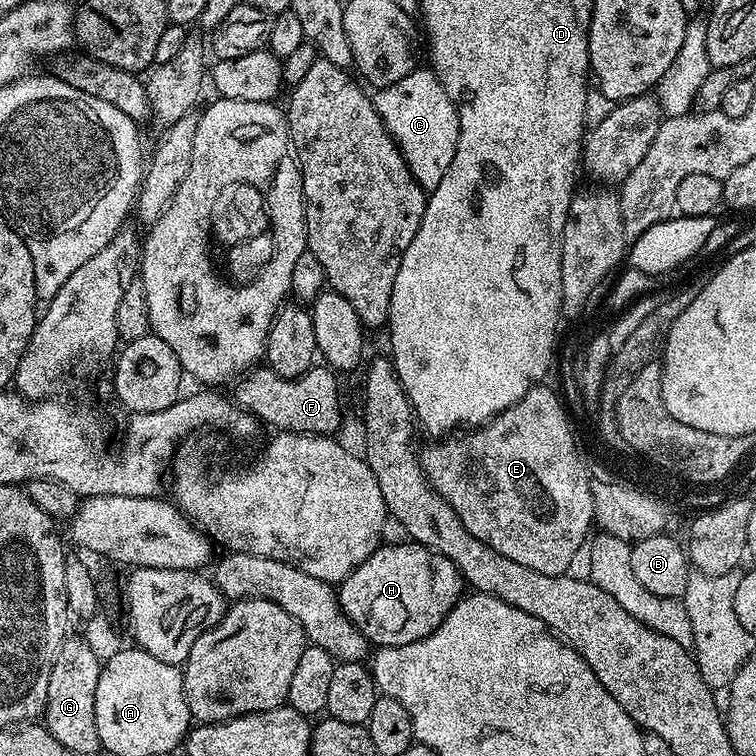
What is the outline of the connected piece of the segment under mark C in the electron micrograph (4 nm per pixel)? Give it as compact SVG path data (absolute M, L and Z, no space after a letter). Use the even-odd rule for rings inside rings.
M415 68L398 82L377 89L371 97L412 176L425 190L436 188L453 161L460 129L457 108L441 86L436 73L430 68Z

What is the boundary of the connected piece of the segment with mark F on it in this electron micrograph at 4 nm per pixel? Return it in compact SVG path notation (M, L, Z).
M256 366L243 378L235 381L234 400L239 407L251 412L257 421L264 423L265 420L270 427L276 428L272 430L298 432L310 436L327 436L335 433L335 428L340 424L340 386L336 380L338 380L337 373L327 366L313 366L292 380L274 374L267 366Z

